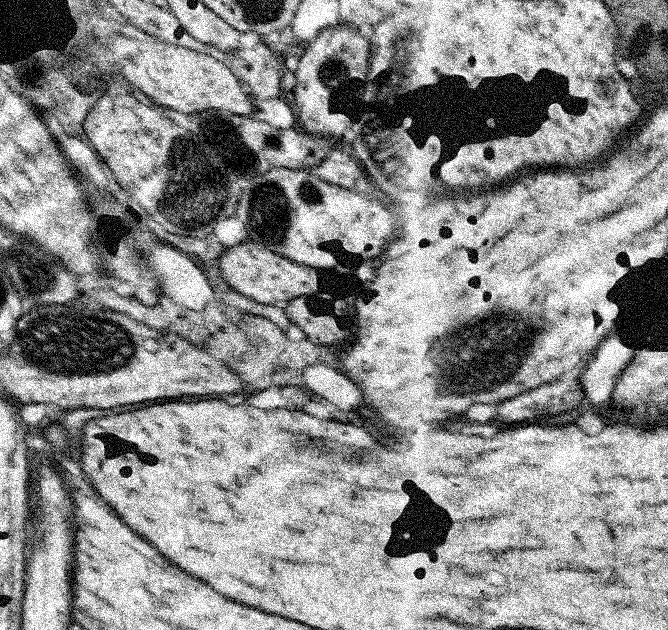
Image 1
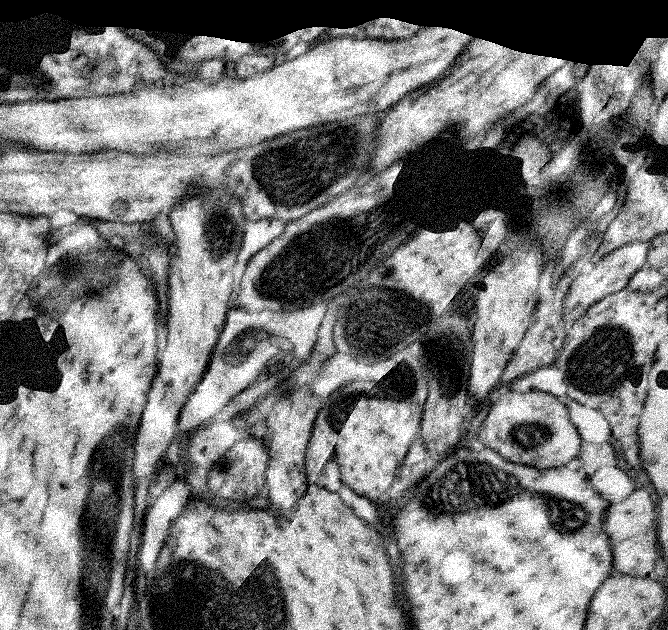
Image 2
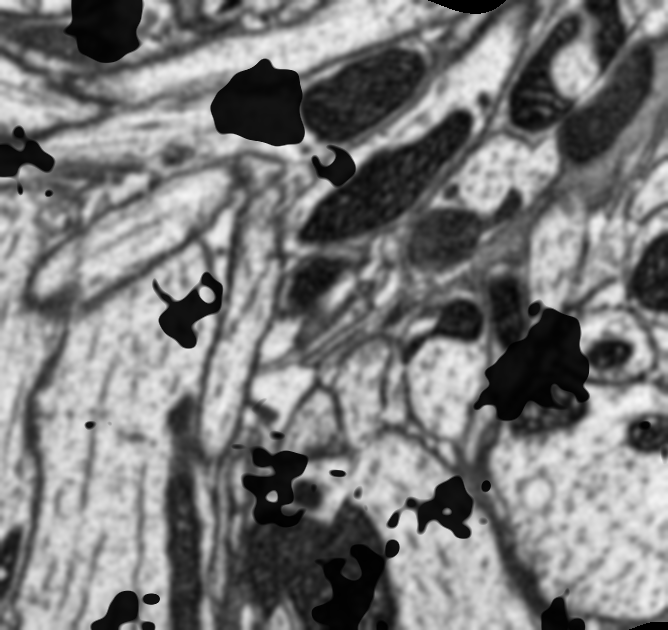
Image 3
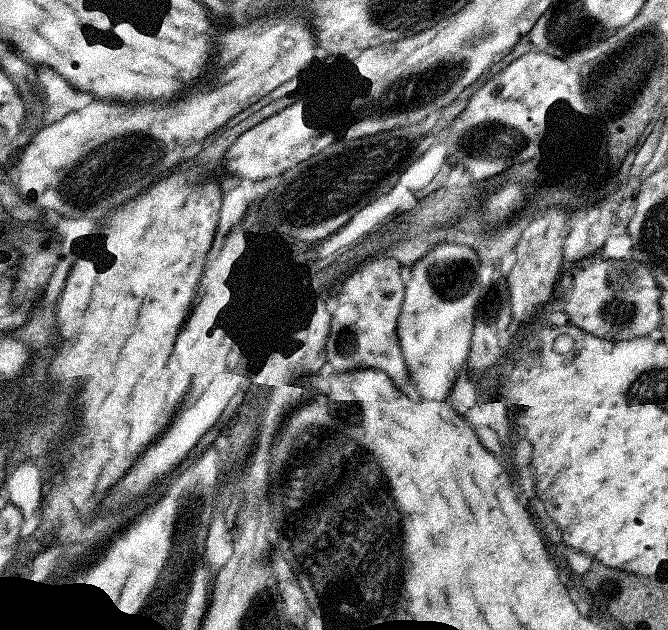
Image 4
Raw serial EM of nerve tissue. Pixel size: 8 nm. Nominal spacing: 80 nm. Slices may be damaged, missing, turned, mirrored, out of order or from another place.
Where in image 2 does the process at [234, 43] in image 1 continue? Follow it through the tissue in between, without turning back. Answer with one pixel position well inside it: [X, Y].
[609, 275]

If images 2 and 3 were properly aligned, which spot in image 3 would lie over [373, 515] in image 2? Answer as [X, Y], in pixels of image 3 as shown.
[449, 448]

